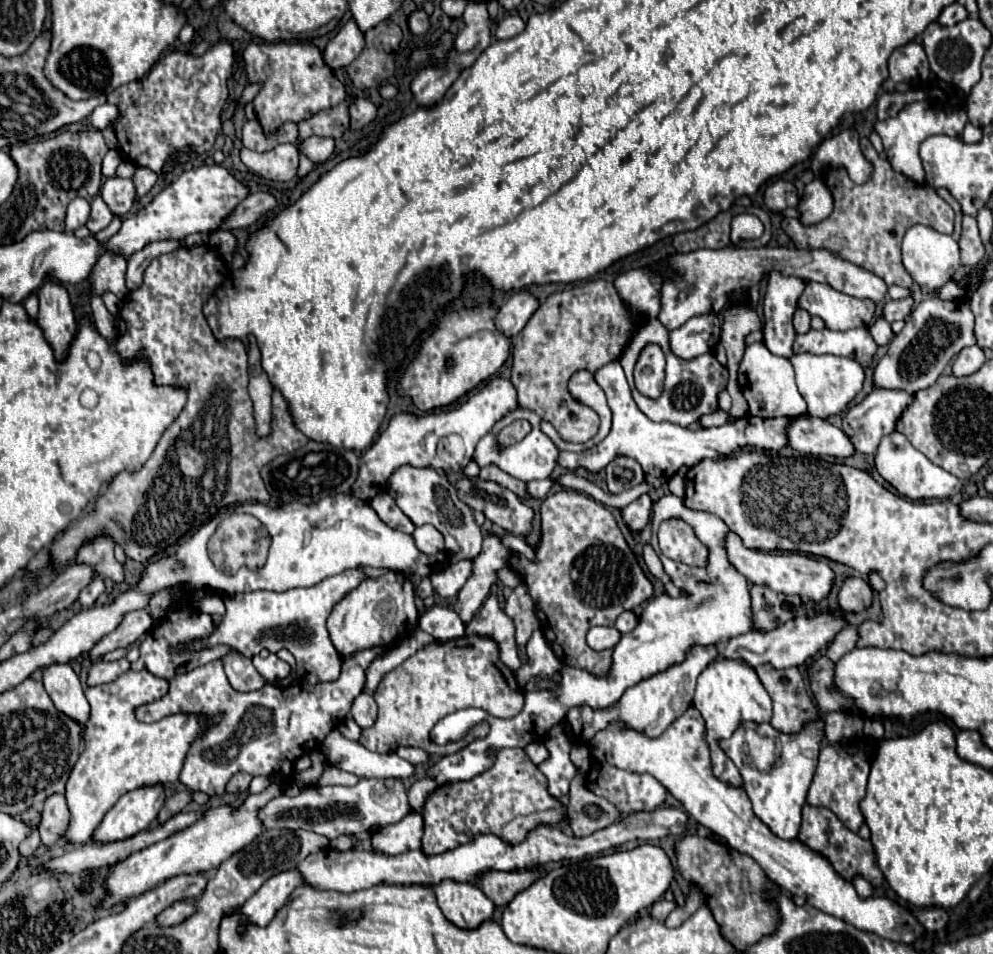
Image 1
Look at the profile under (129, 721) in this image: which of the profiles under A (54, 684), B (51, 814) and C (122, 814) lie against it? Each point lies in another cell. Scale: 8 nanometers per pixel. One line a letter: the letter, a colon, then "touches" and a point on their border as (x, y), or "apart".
A: touches (89, 708)
B: touches (68, 811)
C: touches (119, 799)

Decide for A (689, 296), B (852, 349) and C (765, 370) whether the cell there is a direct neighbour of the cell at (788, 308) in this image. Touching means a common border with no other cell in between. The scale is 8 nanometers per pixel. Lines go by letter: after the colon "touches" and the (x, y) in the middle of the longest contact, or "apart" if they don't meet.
A: touches (786, 274)
B: touches (793, 343)
C: touches (773, 353)

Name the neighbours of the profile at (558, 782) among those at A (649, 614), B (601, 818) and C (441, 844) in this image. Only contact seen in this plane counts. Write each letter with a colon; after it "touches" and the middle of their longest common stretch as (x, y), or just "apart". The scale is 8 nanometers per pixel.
A: touches (551, 729)
B: touches (568, 789)
C: touches (547, 787)

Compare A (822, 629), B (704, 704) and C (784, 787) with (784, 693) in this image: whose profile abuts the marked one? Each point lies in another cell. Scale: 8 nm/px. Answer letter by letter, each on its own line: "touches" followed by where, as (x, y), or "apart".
A: touches (776, 668)
B: touches (767, 694)
C: touches (792, 733)

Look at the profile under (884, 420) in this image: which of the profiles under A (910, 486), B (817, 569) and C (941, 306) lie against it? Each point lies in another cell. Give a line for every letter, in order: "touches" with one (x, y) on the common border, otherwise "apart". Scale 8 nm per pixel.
A: touches (880, 440)
B: apart
C: touches (894, 388)

